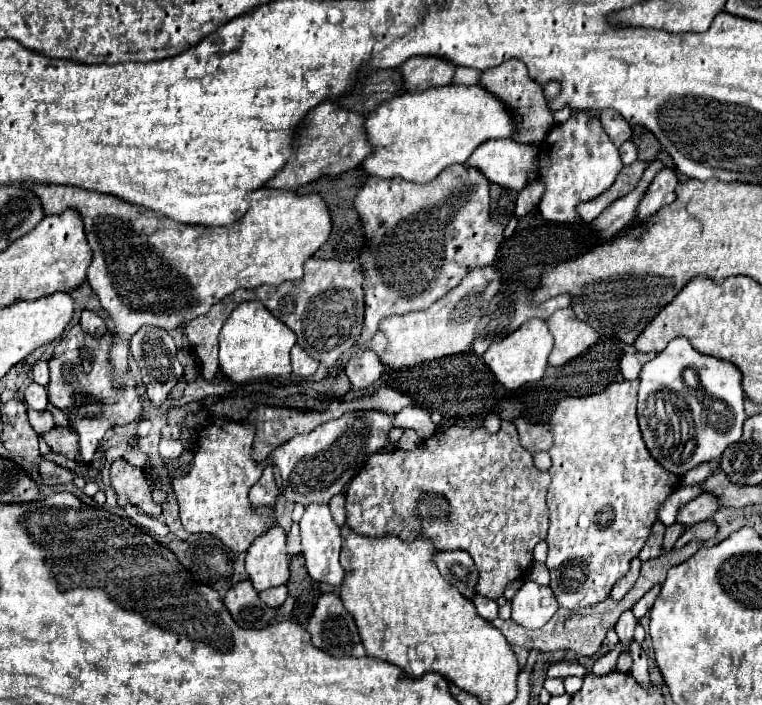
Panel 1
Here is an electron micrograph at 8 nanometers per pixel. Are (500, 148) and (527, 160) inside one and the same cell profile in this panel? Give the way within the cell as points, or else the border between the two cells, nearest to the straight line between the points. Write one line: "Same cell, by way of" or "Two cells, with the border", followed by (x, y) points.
Same cell, by way of (516, 158), (523, 164)

